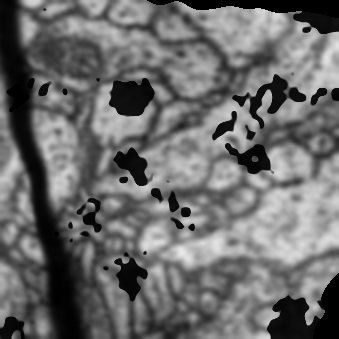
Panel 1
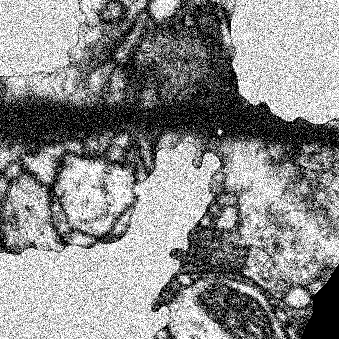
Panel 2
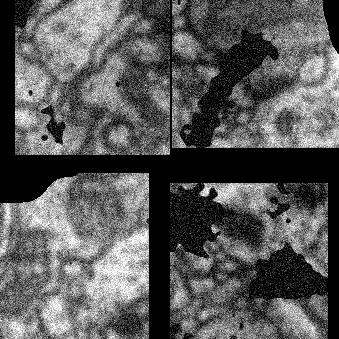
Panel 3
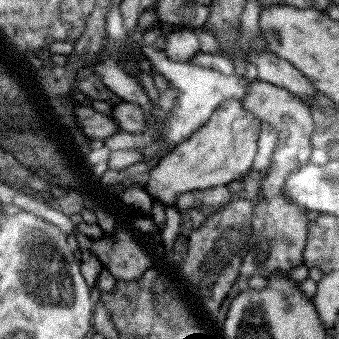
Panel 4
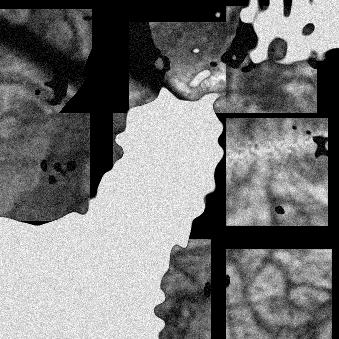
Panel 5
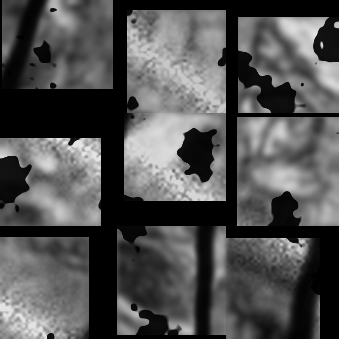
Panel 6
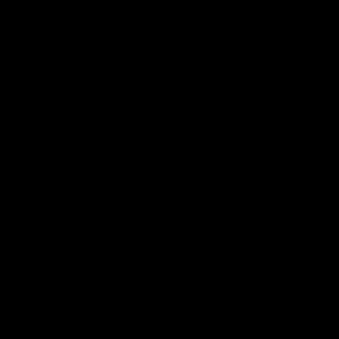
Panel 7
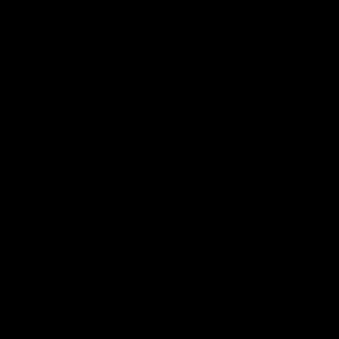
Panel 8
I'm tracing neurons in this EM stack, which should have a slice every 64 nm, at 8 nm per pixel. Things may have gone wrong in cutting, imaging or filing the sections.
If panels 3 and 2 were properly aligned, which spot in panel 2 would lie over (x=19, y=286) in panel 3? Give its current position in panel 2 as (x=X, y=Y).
(x=189, y=257)

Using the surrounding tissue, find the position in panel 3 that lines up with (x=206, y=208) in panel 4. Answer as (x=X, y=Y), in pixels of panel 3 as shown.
(x=37, y=336)

